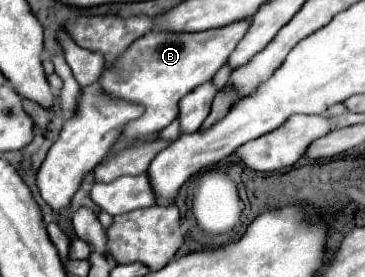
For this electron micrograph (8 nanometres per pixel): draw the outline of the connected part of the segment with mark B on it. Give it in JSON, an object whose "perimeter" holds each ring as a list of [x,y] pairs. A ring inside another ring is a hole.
{"perimeter":[[[240,19],[240,23],[230,23],[228,27],[200,31],[200,33],[164,33],[152,31],[140,37],[132,47],[116,59],[114,69],[102,73],[100,83],[108,95],[128,99],[132,103],[142,103],[146,113],[124,127],[124,139],[142,139],[162,131],[178,115],[178,103],[184,95],[194,91],[198,85],[210,81],[216,71],[228,61],[238,41],[246,35],[250,19]]]}

